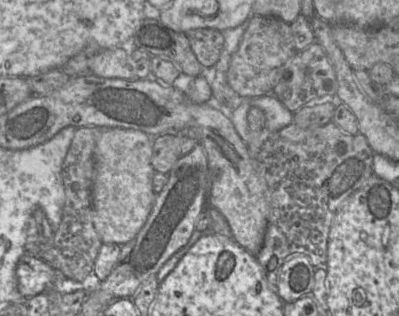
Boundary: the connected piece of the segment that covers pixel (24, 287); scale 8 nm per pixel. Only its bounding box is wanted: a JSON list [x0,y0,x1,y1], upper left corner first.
[16,254,58,299]

